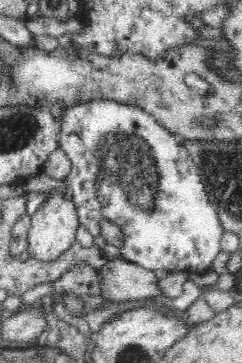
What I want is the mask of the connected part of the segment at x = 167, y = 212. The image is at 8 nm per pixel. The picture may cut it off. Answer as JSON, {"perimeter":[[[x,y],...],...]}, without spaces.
{"perimeter":[[[108,97],[74,101],[62,107],[60,113],[59,145],[68,153],[72,160],[72,173],[65,180],[69,187],[69,197],[75,205],[79,223],[84,224],[93,235],[93,242],[101,250],[106,260],[124,261],[141,267],[142,269],[155,272],[156,269],[169,269],[176,272],[193,273],[204,275],[210,272],[214,265],[214,259],[222,253],[222,237],[225,232],[219,211],[212,205],[208,198],[208,192],[203,184],[203,176],[199,173],[197,165],[192,157],[181,145],[180,136],[164,127],[158,120],[149,114],[143,107],[128,101],[120,101]]]}

